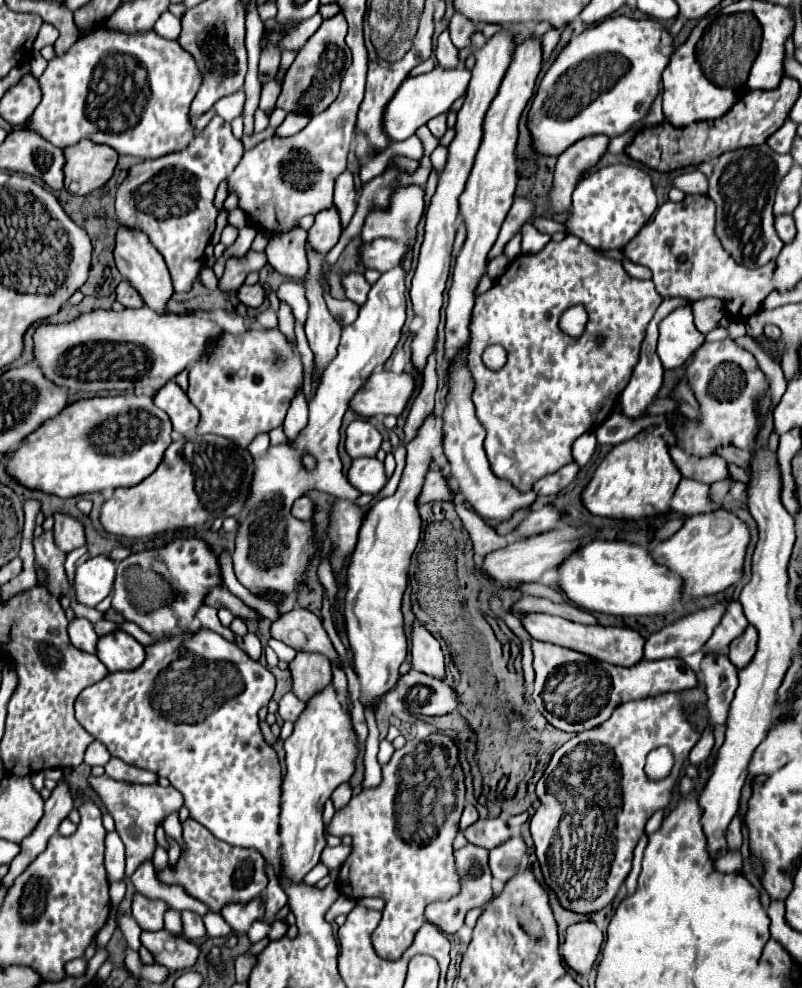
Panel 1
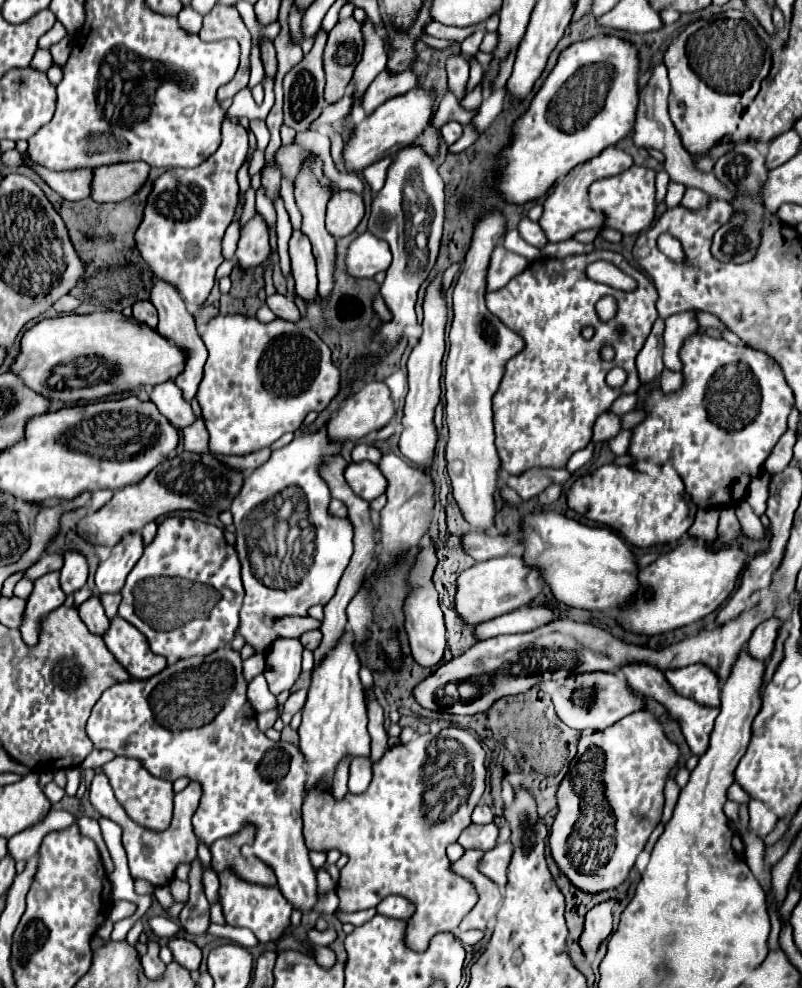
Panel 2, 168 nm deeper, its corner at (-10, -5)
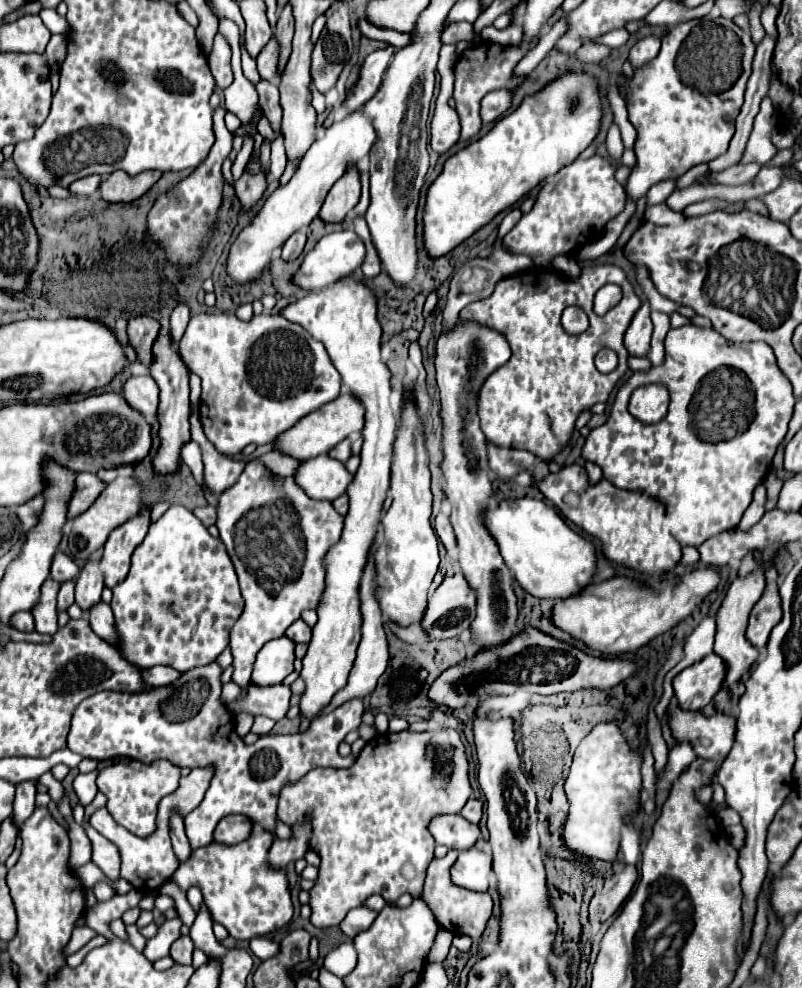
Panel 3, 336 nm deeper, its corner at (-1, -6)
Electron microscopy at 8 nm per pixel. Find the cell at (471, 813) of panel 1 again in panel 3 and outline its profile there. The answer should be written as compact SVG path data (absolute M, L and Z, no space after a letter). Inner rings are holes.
M476 797L468 799L468 803L462 807L462 817L472 821L472 823L478 823L482 817L482 801Z

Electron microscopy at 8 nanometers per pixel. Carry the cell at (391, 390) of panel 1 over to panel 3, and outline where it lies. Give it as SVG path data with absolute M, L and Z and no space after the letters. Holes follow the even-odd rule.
M342 393L338 399L326 403L318 411L312 411L310 415L302 417L292 429L286 429L284 433L280 433L274 439L274 449L288 455L288 457L292 457L292 459L296 459L296 461L306 461L314 455L328 453L336 443L350 437L352 433L360 433L362 425L364 425L362 405L350 393Z

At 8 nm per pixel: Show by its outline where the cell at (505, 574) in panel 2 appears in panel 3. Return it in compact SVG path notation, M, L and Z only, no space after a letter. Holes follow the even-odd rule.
M462 573L446 577L432 593L420 619L422 629L432 639L452 639L462 635L474 619L474 593Z

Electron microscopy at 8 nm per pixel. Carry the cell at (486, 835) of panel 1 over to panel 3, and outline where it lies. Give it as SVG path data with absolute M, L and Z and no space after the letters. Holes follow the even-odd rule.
M456 813L456 815L436 815L436 817L432 817L430 823L428 823L428 831L430 831L430 835L434 837L434 841L436 841L438 845L446 845L448 849L458 849L458 851L474 847L474 843L476 843L478 837L480 837L478 825L466 821L466 819L464 819L462 815L458 815L458 813Z

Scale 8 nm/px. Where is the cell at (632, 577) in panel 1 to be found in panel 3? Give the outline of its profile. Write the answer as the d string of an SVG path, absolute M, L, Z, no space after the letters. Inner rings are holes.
M504 499L496 507L488 507L482 517L490 537L494 537L504 563L514 571L516 581L534 597L562 599L578 593L582 585L594 579L596 549L574 533L564 519L540 499Z

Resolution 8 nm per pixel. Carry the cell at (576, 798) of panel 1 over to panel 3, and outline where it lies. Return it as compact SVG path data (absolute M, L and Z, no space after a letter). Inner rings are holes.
M614 723L596 725L578 745L570 775L566 779L570 809L564 825L564 841L570 851L600 861L612 861L616 857L620 847L620 825L638 809L642 789L640 765L642 757L628 745Z

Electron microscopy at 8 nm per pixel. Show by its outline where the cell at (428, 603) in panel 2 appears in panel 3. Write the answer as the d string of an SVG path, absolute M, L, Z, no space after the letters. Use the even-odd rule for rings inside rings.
M412 401L404 403L396 445L392 461L392 507L382 519L382 537L374 551L374 571L376 587L374 597L392 621L406 627L422 619L422 609L426 609L428 587L438 571L438 537L430 525L432 515L432 493L430 493L430 471L428 453L422 439L422 419L418 407Z

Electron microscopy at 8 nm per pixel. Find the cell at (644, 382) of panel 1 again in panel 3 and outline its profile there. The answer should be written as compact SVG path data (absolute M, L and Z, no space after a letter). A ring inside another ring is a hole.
M644 301L624 333L624 347L628 349L628 353L636 357L644 357L646 349L650 347L650 333L652 333L650 305L648 301Z

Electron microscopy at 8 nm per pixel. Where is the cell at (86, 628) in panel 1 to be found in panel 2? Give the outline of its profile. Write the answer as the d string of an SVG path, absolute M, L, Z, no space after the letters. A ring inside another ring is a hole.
M99 596L89 598L87 602L83 602L79 606L79 618L89 628L89 632L95 634L95 636L103 636L107 632L107 628L109 628L109 618L103 612Z

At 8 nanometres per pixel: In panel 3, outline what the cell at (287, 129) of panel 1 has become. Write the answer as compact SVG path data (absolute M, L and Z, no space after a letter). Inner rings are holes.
M388 45L386 49L380 49L380 51L374 51L366 57L364 65L362 65L362 71L360 71L360 79L358 83L350 89L350 95L346 97L344 105L350 109L350 111L358 111L370 97L374 97L374 93L378 91L380 83L382 83L382 75L394 55L394 47Z

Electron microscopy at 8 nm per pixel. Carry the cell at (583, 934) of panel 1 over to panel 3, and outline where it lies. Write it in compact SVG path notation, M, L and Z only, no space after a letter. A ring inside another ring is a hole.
M624 865L620 871L616 871L606 883L600 895L594 895L590 901L590 921L606 921L612 917L618 907L626 901L630 895L634 883L638 879L636 865Z

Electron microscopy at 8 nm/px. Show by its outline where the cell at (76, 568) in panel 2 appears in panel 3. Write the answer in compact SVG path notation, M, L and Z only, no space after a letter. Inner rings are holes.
M66 581L58 593L58 611L66 611L74 603L74 581Z

